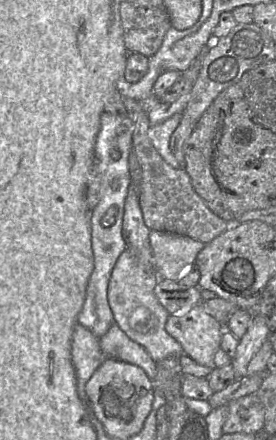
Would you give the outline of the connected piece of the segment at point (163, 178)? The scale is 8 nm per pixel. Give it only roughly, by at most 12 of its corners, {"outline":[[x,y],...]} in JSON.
{"outline":[[124,98],[150,230],[204,244],[229,223],[148,138],[147,104]]}

